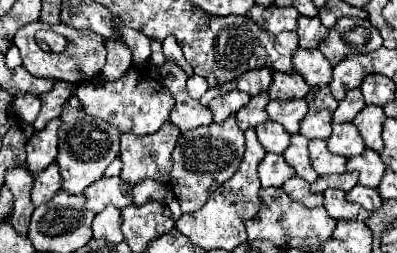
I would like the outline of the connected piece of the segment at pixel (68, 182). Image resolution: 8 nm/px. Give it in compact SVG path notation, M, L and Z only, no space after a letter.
M73 96L63 114L63 128L59 128L59 156L57 164L61 170L61 184L63 190L73 194L83 194L83 190L99 180L105 172L105 168L119 156L119 132L115 128L109 128L107 122L95 120L93 116L87 116L79 108L79 100Z

